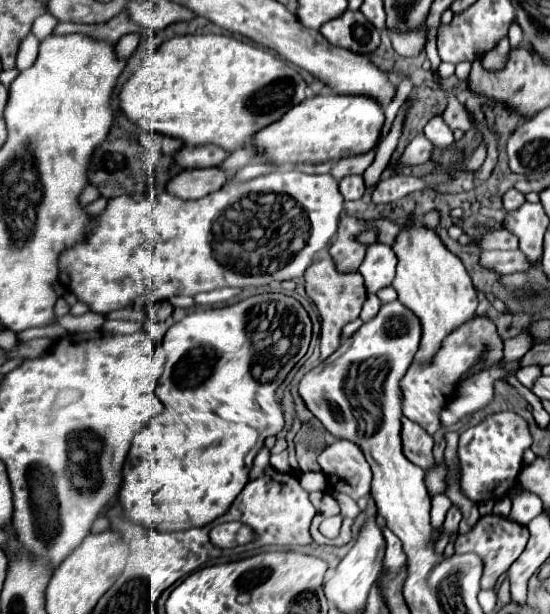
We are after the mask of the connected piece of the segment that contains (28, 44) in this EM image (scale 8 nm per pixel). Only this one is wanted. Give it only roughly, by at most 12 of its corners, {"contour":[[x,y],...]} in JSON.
{"contour":[[29,35],[17,53],[17,69],[23,71],[37,59],[39,41]]}

